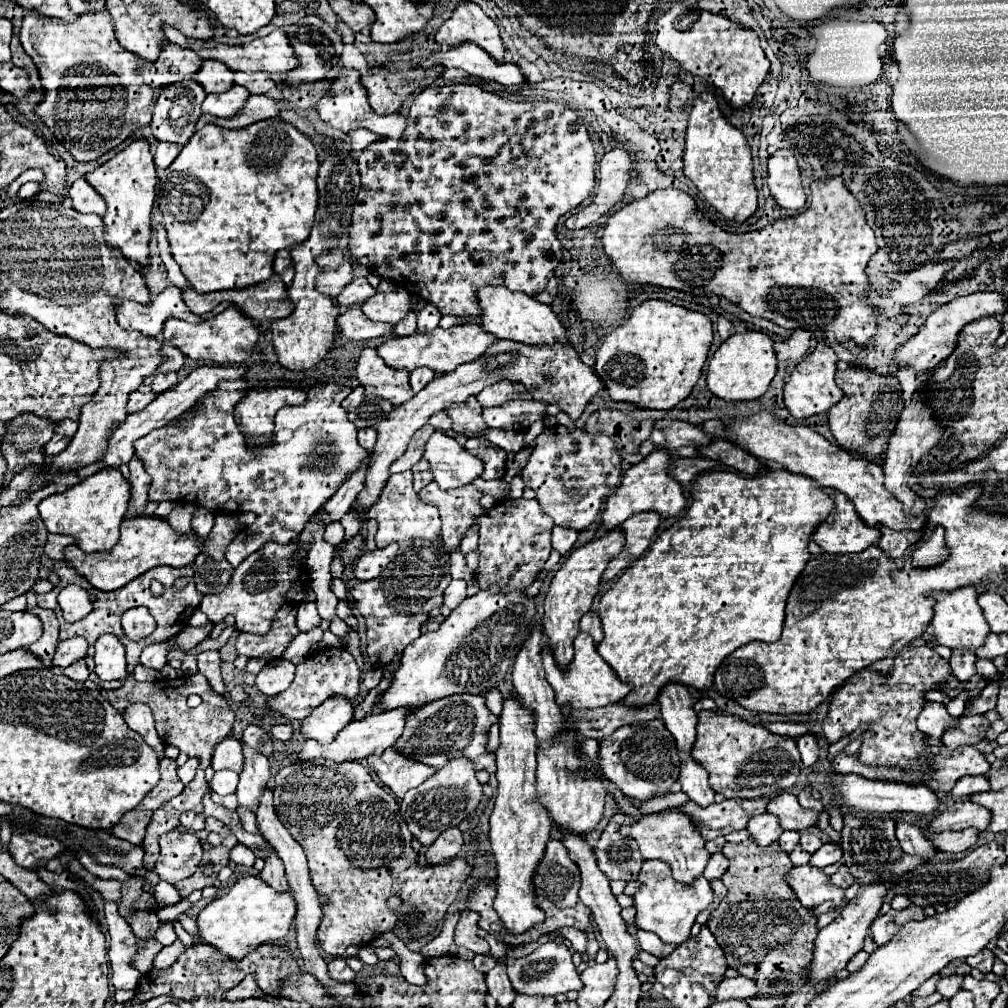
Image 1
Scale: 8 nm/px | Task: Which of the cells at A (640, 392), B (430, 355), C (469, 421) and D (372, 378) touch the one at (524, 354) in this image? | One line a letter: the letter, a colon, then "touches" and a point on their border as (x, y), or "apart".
A: touches (599, 377)
B: touches (470, 361)
C: touches (460, 402)
D: touches (405, 402)

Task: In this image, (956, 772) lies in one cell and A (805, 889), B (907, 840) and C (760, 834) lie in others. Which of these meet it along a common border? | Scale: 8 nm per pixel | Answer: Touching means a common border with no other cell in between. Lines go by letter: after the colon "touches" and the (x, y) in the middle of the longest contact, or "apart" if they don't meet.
A: apart
B: apart
C: apart

